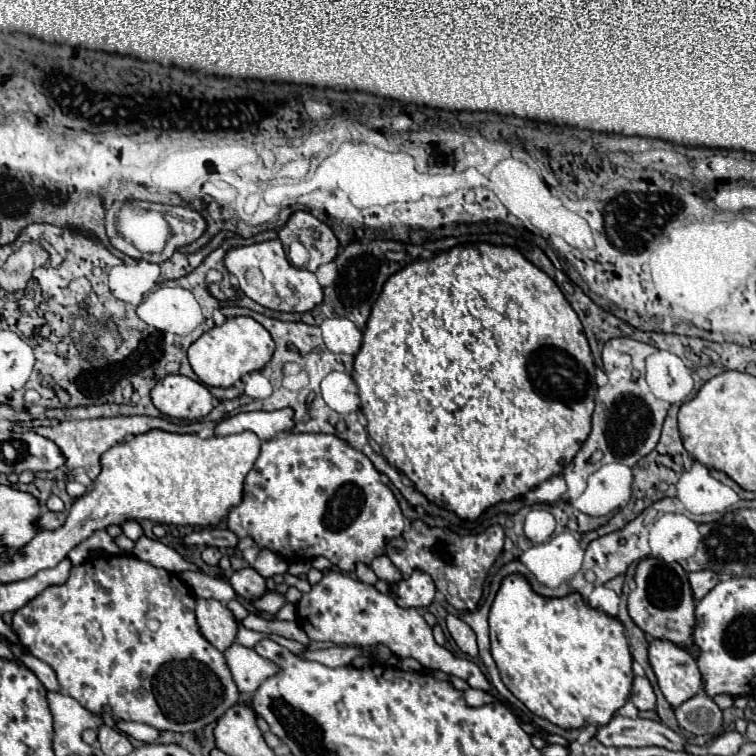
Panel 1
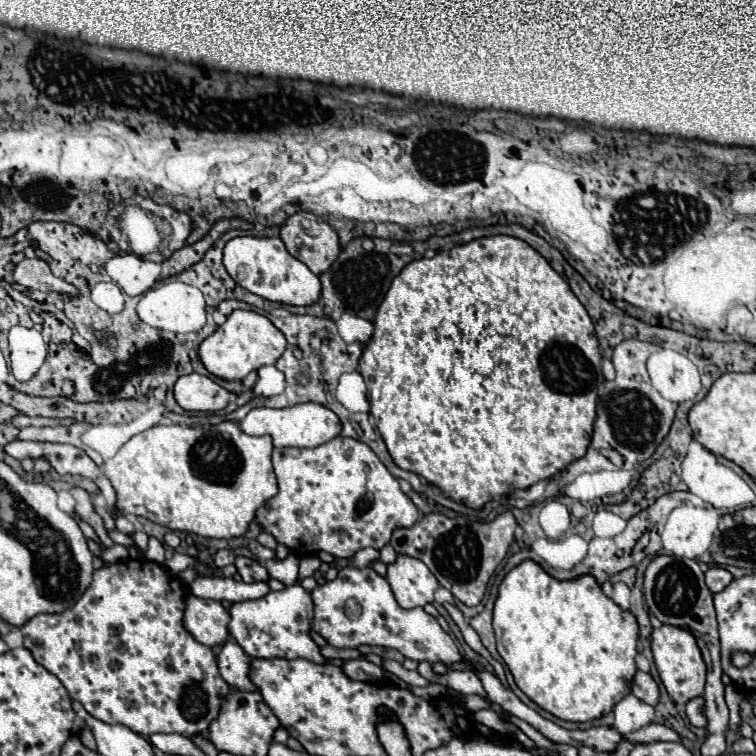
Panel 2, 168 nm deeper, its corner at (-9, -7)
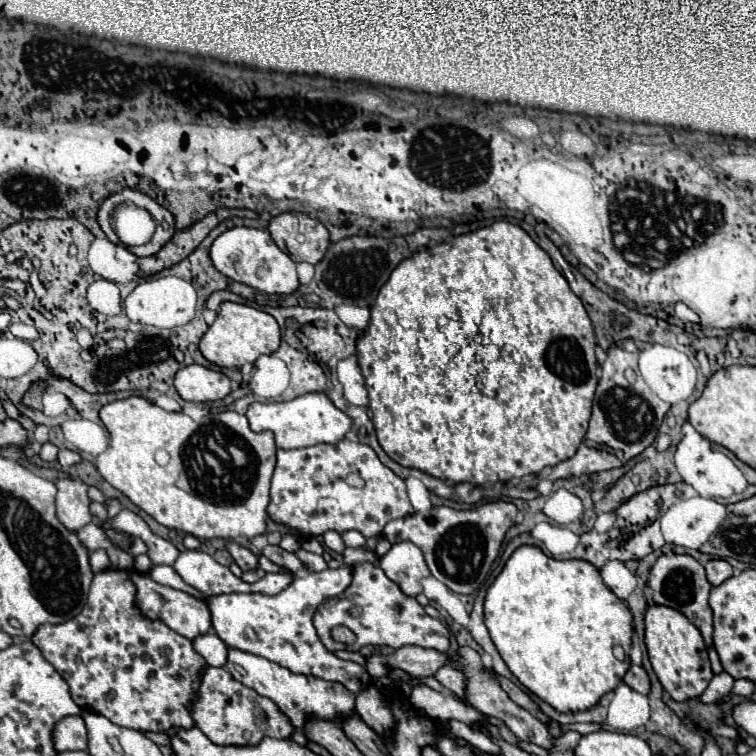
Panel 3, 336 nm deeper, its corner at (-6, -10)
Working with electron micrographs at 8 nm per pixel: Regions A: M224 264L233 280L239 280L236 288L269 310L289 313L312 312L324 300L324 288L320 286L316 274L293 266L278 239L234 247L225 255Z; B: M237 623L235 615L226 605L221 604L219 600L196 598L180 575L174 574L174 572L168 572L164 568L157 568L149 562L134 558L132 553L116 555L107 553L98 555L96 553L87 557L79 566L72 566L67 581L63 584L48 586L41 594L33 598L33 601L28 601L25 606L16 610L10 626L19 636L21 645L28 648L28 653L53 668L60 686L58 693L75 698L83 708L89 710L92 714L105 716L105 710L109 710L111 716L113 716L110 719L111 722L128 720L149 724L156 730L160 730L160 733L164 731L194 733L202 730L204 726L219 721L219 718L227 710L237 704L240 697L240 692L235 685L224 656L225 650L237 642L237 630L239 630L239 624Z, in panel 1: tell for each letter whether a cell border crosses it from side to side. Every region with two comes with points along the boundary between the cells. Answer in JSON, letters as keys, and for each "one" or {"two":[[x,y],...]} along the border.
{"A":"one","B":{"two":[[196,598],[194,614],[198,629],[212,645],[223,653]]}}

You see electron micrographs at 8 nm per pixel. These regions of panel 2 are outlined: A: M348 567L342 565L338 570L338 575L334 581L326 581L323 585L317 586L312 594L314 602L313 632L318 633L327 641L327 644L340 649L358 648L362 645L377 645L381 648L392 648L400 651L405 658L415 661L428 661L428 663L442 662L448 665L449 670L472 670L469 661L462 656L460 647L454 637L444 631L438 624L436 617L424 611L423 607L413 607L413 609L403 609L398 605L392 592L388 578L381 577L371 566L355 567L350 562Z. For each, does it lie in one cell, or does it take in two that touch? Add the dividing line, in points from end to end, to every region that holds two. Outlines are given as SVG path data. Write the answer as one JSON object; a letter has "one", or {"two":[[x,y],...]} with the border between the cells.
{"A":"one"}

